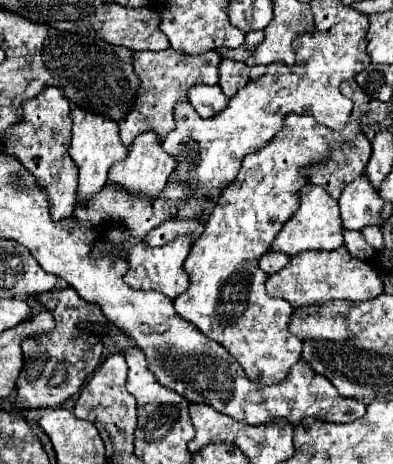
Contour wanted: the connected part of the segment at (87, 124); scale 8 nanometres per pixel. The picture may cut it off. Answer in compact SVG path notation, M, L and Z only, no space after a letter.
M73 109L71 117L73 117L73 141L69 147L69 155L79 169L77 203L87 205L87 201L103 189L109 167L127 157L127 149L119 139L119 129L115 121L107 121L105 117L91 117L91 113L83 113L81 109Z

